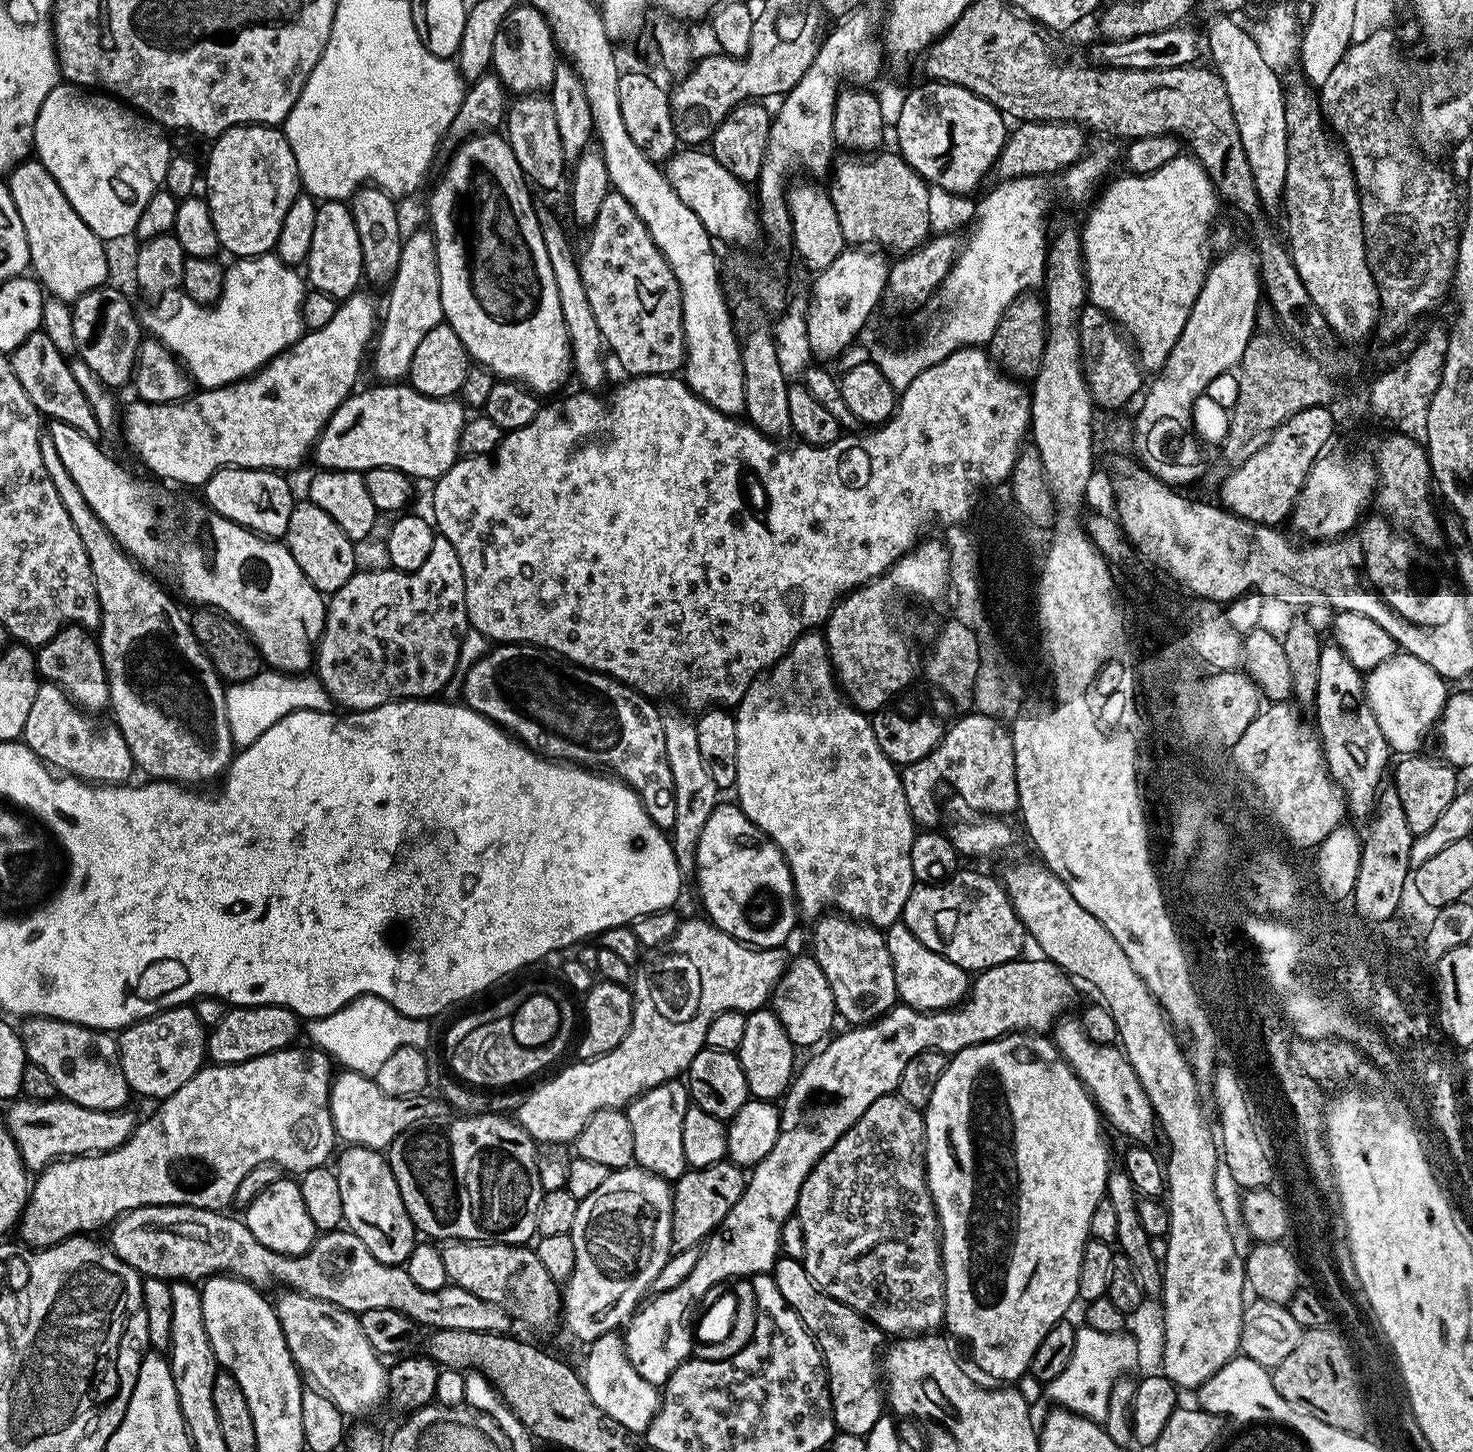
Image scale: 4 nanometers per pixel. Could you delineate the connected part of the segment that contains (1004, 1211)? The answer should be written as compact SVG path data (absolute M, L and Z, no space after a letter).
M1009 1032L997 1040L987 1040L955 1053L949 1059L928 1107L923 1109L924 1165L936 1216L940 1220L940 1257L944 1263L944 1324L960 1340L968 1340L972 1360L996 1382L1016 1382L1032 1366L1038 1342L1046 1338L1046 1330L1069 1315L1068 1307L1078 1300L1078 1266L1082 1266L1084 1243L1090 1239L1090 1217L1094 1206L1105 1199L1108 1173L1113 1171L1108 1140L1104 1137L1105 1121L1100 1110L1074 1070L1061 1058L1056 1045L1047 1035L1038 1032Z

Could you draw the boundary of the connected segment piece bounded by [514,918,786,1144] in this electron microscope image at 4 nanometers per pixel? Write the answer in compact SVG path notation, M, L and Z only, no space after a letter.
M707 919L687 920L666 945L666 951L657 960L635 973L631 985L634 1014L630 1022L630 1030L626 1030L626 1038L618 1042L614 1050L602 1054L593 1060L580 1060L569 1068L564 1068L553 1080L540 1084L520 1104L514 1113L515 1119L532 1135L532 1139L545 1144L558 1142L568 1144L575 1141L577 1134L590 1122L590 1118L598 1110L607 1108L627 1109L632 1101L654 1086L664 1084L667 1080L683 1077L688 1071L690 1062L694 1062L694 1054L698 1054L706 1046L706 1030L714 1018L723 1012L743 1012L745 1014L765 1007L769 1003L776 983L786 967L785 949L754 948L735 940Z

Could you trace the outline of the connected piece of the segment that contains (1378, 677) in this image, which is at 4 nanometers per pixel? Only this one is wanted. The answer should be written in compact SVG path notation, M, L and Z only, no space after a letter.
M1407 654L1392 656L1382 666L1364 676L1364 697L1370 710L1376 715L1378 730L1386 738L1389 749L1396 754L1416 754L1420 743L1444 712L1444 704L1450 693L1449 685L1426 662Z

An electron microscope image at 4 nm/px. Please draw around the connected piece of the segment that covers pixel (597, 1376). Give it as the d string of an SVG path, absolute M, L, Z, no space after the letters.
M619 1331L607 1332L591 1341L587 1348L588 1357L582 1367L582 1379L594 1406L598 1406L602 1414L610 1414L614 1422L622 1422L626 1430L637 1434L647 1433L650 1422L660 1409L662 1392L657 1385L646 1382L638 1370L634 1370L624 1349L623 1335Z

